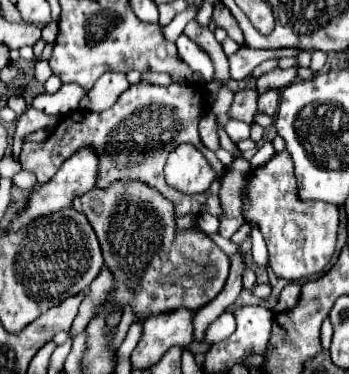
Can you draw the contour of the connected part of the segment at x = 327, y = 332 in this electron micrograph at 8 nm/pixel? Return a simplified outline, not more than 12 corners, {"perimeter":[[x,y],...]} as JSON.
{"perimeter":[[329,318],[321,326],[321,345],[329,350],[333,328]]}

